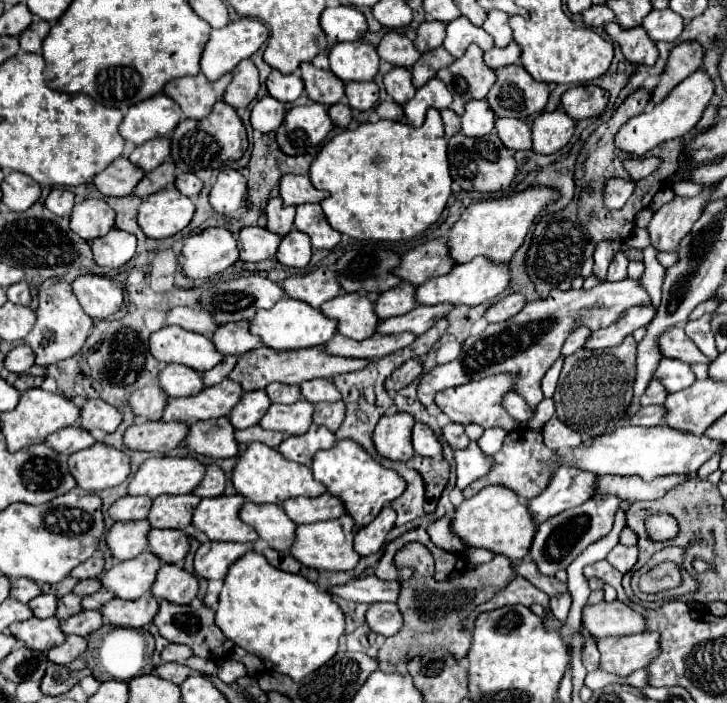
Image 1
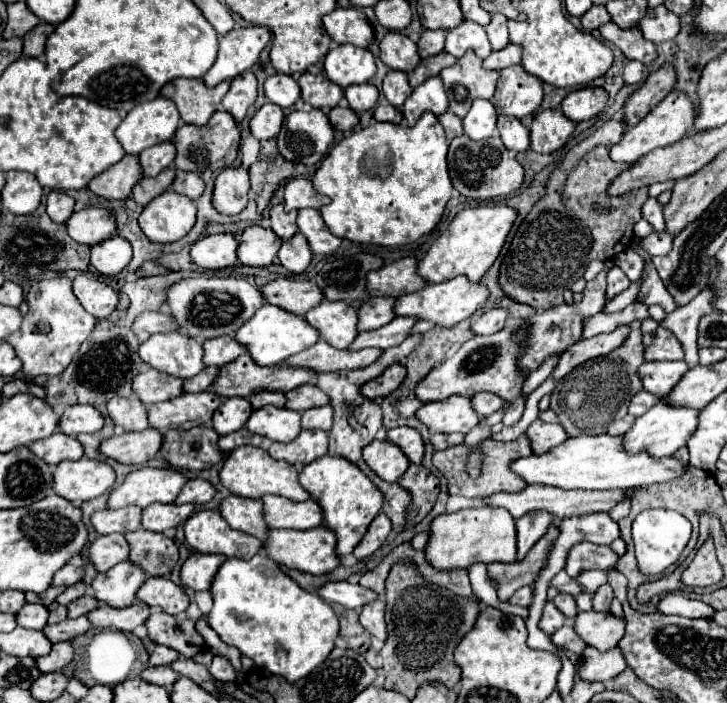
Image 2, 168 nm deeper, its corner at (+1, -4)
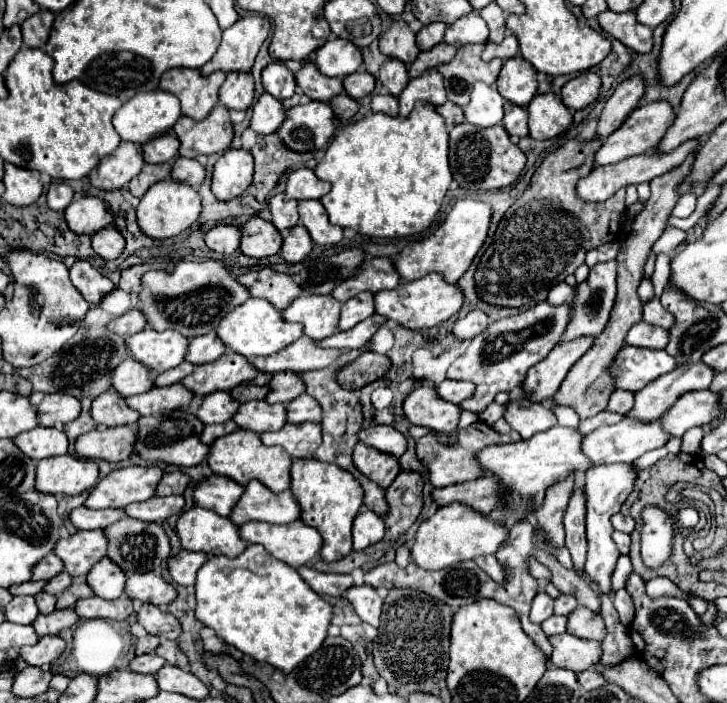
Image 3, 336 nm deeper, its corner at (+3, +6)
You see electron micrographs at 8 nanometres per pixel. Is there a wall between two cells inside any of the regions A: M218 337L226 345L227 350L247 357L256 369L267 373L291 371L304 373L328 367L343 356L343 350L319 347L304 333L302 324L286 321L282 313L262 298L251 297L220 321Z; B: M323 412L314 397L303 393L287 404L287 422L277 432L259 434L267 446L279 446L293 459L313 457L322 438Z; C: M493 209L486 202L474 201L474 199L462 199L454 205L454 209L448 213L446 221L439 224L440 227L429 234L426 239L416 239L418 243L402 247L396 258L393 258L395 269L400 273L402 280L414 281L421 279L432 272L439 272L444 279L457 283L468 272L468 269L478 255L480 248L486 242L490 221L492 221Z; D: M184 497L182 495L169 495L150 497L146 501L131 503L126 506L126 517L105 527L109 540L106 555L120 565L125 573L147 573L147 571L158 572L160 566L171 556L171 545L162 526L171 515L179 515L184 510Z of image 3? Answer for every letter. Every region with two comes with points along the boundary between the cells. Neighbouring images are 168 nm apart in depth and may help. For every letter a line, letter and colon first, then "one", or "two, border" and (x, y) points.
A: two, border (305, 334), (302, 334), (283, 348), (271, 354), (256, 356), (251, 361)
B: two, border (287, 422), (313, 421), (320, 423)
C: one
D: two, border (126, 516), (145, 521), (159, 521), (161, 523)

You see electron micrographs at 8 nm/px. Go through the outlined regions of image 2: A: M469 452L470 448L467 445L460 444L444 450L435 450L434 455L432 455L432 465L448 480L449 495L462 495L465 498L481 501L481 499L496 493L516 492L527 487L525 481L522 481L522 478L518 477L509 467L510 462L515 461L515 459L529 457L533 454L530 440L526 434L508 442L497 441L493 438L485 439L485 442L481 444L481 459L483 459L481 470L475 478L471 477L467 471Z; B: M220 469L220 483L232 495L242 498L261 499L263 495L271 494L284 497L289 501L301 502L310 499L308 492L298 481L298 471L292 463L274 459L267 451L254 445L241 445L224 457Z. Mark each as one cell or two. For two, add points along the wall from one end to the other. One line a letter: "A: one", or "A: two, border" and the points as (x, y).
A: one
B: one

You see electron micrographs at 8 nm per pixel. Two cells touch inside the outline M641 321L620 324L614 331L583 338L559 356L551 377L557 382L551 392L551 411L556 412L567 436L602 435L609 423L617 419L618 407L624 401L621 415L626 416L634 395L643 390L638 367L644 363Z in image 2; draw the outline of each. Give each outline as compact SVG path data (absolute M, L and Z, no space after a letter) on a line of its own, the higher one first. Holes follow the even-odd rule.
M632 321L628 326L629 335L621 347L612 350L602 359L597 358L574 368L552 390L549 409L556 412L559 424L562 424L567 436L605 434L609 423L619 415L616 415L616 411L620 403L624 401L621 415L626 416L632 398L643 390L637 373L638 367L645 361L641 321Z
M620 324L614 331L601 333L594 337L583 338L580 342L569 347L564 354L559 356L556 368L552 371L553 381L559 382L570 374L572 370L583 363L597 358L604 358L622 343L629 335L629 326Z

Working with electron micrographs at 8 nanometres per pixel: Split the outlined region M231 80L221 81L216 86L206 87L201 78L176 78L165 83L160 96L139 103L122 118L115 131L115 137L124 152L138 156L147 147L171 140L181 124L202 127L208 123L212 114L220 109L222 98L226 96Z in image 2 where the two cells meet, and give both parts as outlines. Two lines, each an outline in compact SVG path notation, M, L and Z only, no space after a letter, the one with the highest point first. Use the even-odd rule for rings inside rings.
M176 78L164 84L160 96L176 104L183 124L202 127L220 109L230 82L231 80L221 81L210 88L206 87L201 78Z
M158 96L132 108L116 128L115 137L125 153L138 156L147 147L171 140L181 124L176 104Z

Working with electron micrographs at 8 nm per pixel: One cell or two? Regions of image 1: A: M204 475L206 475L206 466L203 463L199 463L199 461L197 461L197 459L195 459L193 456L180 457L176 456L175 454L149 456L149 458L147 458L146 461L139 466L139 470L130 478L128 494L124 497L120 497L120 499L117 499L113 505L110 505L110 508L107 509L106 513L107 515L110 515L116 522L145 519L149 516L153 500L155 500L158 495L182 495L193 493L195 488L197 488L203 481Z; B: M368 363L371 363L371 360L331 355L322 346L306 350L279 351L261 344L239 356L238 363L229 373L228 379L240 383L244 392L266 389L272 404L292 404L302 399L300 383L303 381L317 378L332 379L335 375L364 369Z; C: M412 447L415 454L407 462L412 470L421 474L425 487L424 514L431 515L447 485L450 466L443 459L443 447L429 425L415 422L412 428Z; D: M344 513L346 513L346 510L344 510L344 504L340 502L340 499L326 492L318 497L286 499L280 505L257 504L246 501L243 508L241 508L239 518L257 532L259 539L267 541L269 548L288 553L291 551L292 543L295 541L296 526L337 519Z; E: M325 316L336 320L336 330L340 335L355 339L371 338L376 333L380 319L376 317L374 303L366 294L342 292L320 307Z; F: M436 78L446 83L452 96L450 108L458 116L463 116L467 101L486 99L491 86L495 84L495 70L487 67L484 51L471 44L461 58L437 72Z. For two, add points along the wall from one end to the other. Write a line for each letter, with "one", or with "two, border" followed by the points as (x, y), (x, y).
A: two, border (127, 494), (146, 495), (153, 499)
B: two, border (299, 385), (274, 381), (264, 388)
C: two, border (415, 454), (418, 453), (431, 457), (442, 456)
D: two, border (280, 504), (286, 515), (296, 525)
E: one
F: one

